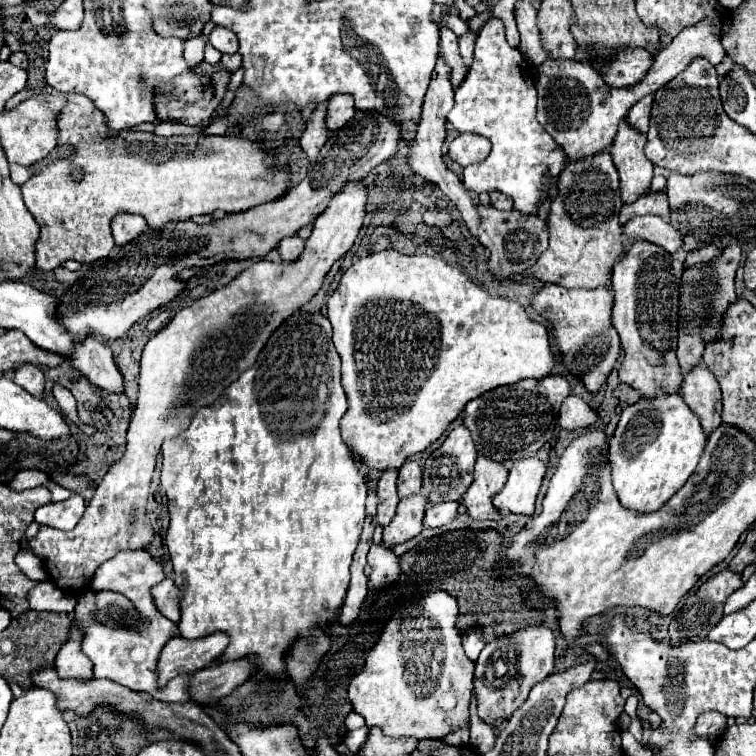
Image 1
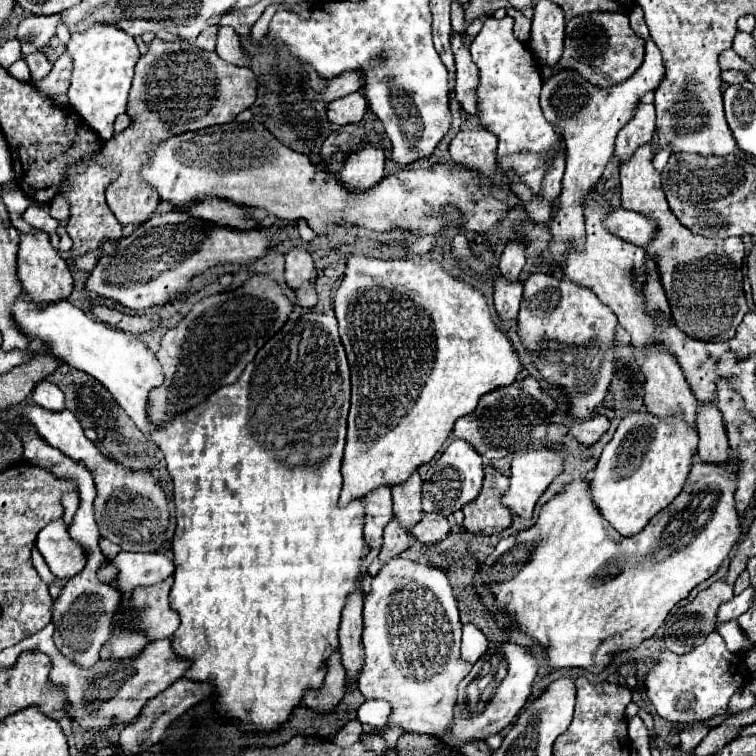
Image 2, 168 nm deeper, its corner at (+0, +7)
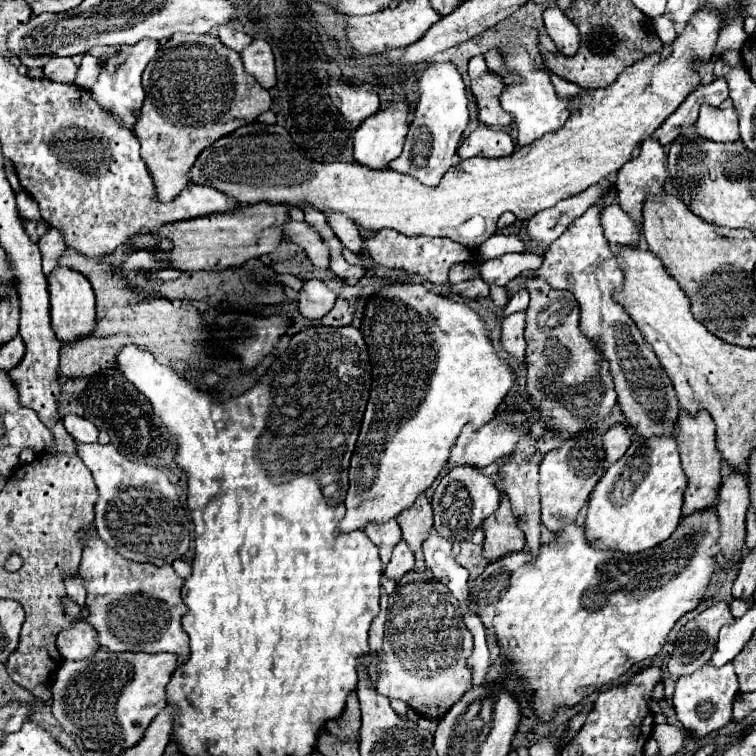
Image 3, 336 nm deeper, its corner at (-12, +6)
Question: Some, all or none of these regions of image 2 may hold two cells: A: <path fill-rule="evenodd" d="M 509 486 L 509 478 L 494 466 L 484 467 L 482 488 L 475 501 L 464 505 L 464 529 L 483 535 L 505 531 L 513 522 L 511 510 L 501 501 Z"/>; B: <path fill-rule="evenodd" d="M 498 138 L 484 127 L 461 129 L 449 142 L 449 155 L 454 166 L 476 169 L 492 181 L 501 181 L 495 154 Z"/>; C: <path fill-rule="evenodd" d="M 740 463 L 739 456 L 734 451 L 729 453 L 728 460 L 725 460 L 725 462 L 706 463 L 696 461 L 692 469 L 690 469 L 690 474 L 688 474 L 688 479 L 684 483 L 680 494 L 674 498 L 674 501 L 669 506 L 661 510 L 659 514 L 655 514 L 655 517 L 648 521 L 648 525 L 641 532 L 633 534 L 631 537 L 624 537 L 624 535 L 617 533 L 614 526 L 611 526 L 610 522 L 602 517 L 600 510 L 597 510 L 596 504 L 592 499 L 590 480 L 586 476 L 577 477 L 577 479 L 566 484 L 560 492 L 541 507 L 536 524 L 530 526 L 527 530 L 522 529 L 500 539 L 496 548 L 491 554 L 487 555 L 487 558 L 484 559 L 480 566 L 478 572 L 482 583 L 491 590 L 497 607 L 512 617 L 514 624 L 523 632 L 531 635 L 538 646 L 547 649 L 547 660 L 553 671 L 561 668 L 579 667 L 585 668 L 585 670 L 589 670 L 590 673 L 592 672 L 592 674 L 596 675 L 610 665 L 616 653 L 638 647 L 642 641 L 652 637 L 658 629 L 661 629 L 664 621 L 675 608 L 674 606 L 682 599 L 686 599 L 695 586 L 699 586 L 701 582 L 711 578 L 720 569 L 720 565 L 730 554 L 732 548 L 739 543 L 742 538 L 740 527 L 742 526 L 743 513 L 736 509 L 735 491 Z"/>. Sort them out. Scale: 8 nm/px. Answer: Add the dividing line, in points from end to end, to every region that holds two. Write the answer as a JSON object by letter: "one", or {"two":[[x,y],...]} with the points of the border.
{"A":"one","B":"one","C":"one"}

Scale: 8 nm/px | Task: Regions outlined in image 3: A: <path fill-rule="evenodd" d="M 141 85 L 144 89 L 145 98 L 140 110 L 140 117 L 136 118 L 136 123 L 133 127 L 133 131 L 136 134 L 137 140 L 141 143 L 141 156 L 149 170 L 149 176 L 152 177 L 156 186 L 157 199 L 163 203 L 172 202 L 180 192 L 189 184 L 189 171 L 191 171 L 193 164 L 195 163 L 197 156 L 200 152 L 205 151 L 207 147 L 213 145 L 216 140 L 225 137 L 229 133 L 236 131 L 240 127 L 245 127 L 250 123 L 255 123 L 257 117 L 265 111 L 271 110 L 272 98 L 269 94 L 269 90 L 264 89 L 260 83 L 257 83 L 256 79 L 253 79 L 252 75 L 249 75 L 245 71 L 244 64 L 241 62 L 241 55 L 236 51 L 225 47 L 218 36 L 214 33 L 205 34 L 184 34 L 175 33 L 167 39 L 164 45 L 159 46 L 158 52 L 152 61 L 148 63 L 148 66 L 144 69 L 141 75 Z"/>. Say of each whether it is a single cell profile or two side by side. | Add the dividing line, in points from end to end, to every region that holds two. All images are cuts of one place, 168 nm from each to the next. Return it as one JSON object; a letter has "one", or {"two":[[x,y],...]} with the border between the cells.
{"A":"one"}

